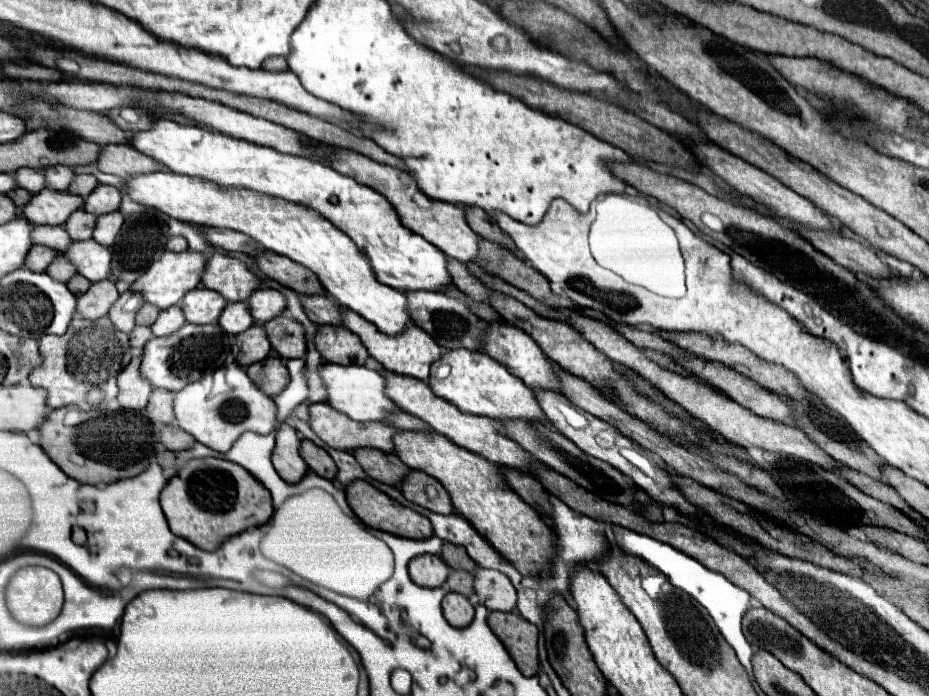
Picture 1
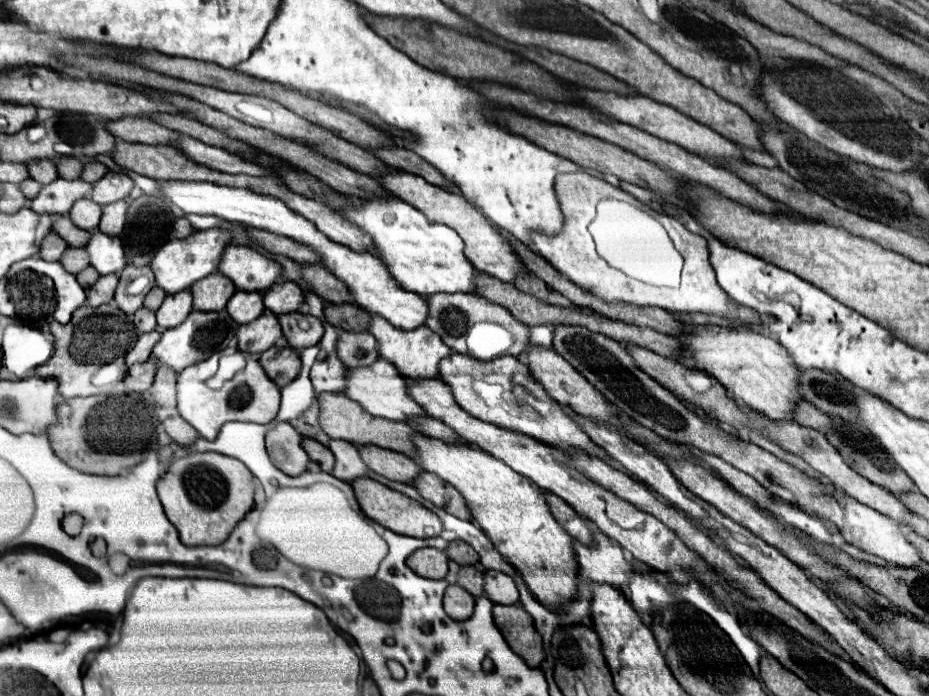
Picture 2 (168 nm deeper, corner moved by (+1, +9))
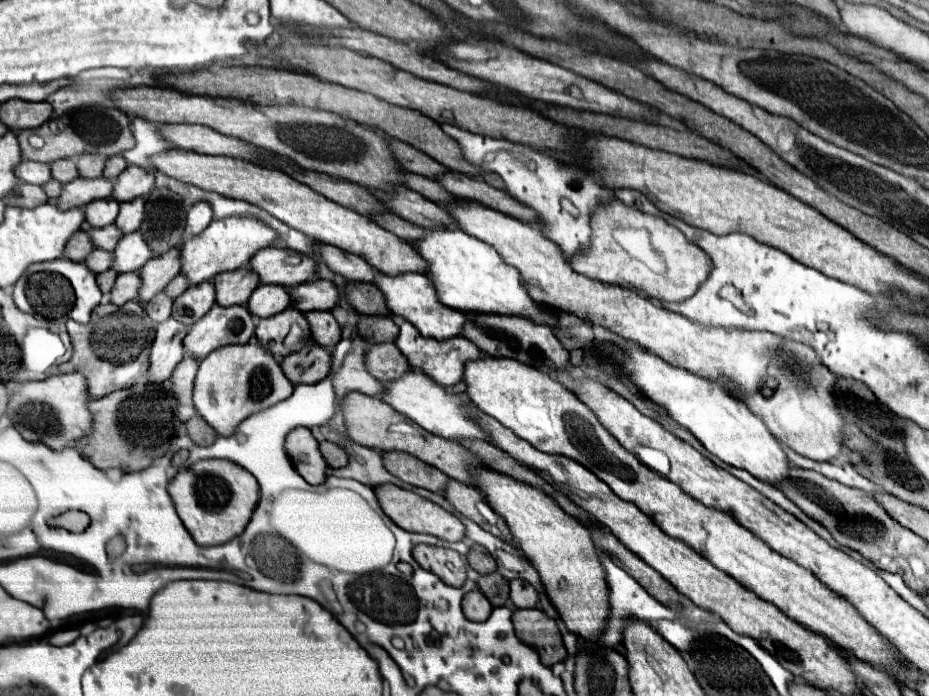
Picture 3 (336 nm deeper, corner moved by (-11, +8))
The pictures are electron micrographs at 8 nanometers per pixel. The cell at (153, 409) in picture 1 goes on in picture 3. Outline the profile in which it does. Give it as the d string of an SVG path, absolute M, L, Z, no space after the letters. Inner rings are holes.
M184 356L184 360L176 366L170 382L172 382L172 392L178 396L180 404L192 404L192 388L194 388L194 378L198 370L198 360L192 356Z

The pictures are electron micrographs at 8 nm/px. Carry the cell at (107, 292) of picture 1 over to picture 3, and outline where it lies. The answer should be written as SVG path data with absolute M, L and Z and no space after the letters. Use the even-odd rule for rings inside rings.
M126 272L126 274L118 274L116 284L112 288L112 304L122 306L130 300L138 300L138 290L142 286L142 278L138 272Z

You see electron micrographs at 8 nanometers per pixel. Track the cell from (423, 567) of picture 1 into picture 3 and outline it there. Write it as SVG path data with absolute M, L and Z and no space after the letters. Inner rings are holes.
M418 544L412 550L412 556L424 570L440 576L448 586L460 588L466 582L466 560L450 548Z

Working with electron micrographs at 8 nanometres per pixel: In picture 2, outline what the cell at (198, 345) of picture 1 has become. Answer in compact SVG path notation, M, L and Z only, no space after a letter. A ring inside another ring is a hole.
M192 311L184 323L180 323L178 327L172 327L172 329L164 329L160 333L158 343L152 349L152 355L158 359L158 363L180 373L182 369L204 361L214 351L226 349L228 343L232 341L232 337L236 335L236 329L238 329L238 325L230 319L230 315L226 311L220 311L220 313L218 311L210 311L210 313Z

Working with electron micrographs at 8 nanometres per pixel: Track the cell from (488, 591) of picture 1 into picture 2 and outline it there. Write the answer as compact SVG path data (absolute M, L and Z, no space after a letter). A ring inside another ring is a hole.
M486 571L484 573L484 593L490 601L500 605L514 605L518 601L518 589L514 581L502 571Z

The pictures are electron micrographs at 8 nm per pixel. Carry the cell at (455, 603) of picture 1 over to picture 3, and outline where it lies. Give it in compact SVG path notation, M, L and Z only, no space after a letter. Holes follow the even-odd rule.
M472 590L472 592L468 592L464 596L462 610L464 610L464 616L468 620L472 620L472 622L484 622L492 614L492 604L488 602L488 598L480 590Z

